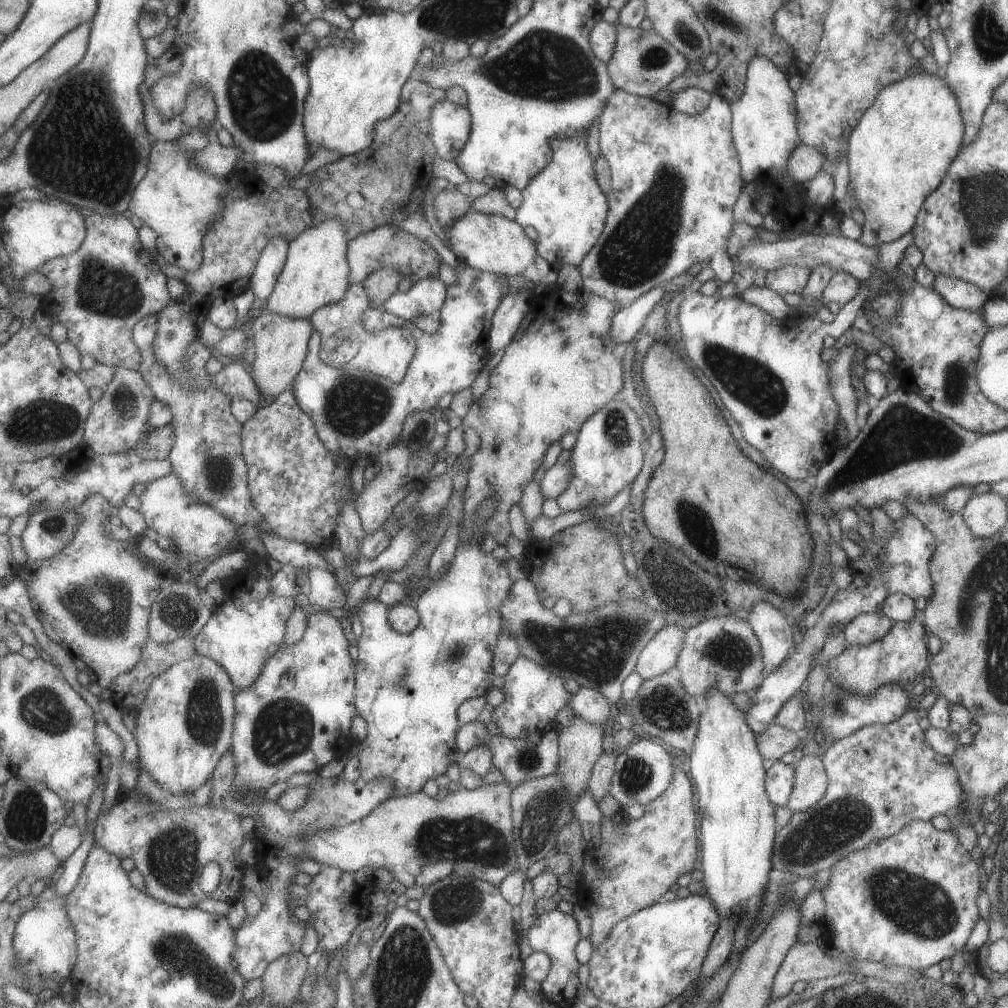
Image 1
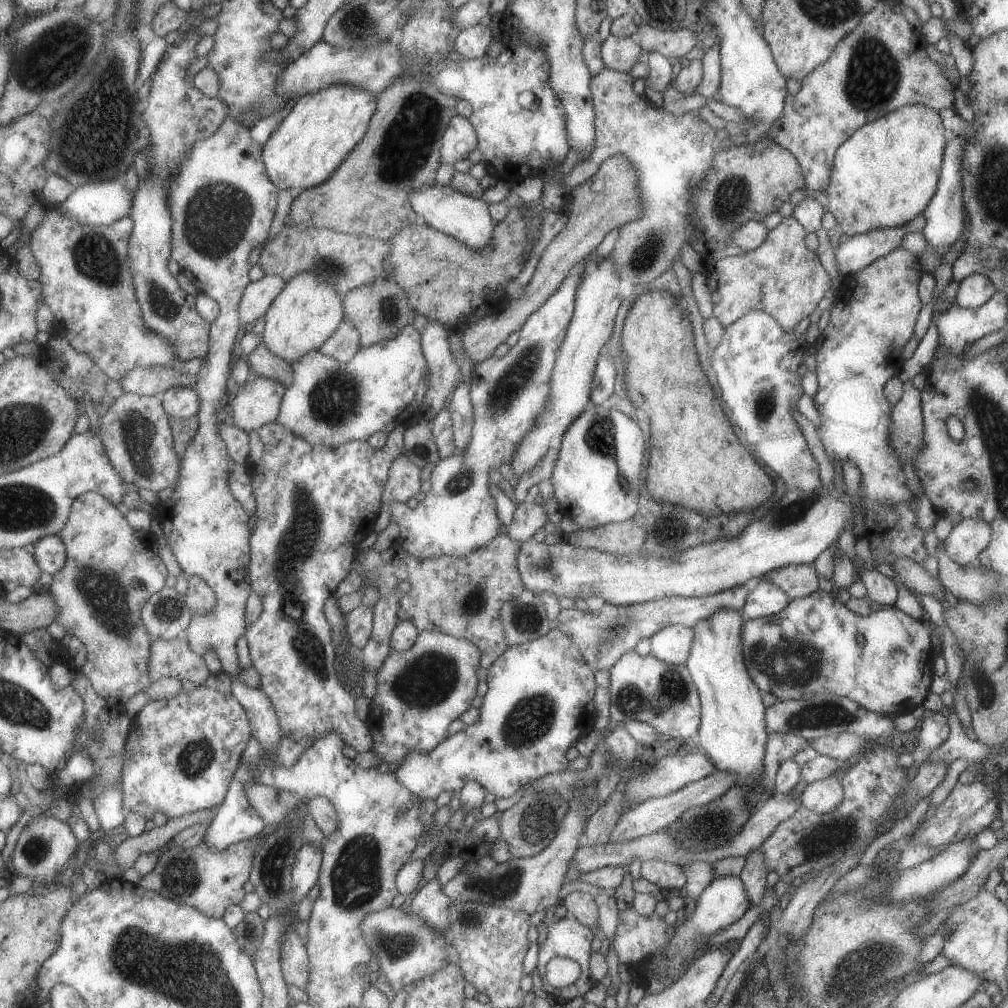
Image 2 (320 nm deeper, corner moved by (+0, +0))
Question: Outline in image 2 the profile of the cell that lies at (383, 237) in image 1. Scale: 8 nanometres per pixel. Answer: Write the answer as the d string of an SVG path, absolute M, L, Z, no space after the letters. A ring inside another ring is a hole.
M512 205L508 206L507 214L501 222L495 223L489 242L480 249L471 248L446 235L428 224L409 225L391 240L392 254L386 257L386 269L391 278L397 281L409 295L410 304L429 321L440 322L449 333L464 331L470 320L479 320L491 314L499 314L505 308L511 295L506 294L504 285L513 280L519 272L532 249L532 242L526 235L526 226L522 212Z

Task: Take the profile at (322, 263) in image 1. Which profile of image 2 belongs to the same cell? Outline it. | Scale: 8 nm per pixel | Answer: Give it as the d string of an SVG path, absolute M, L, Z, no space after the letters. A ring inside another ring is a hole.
M308 272L297 274L264 318L263 342L273 354L290 363L296 363L311 351L319 351L346 320L343 296L332 284L318 278L317 274Z

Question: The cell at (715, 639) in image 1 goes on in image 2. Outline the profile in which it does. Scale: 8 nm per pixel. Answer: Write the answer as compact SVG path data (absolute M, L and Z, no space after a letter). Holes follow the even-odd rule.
M819 588L807 596L790 599L789 602L775 614L754 619L744 619L741 631L741 642L744 663L746 664L746 669L749 676L753 679L753 682L757 685L757 688L761 693L769 692L769 694L773 694L773 696L775 696L777 701L797 700L800 699L803 694L807 694L807 692L831 693L832 695L837 695L852 700L866 711L878 715L885 715L887 717L894 717L903 714L904 712L913 712L913 710L919 706L920 702L923 702L925 695L929 692L929 684L934 676L932 673L932 668L933 658L936 651L931 645L929 632L927 630L927 626L923 624L923 621L918 621L915 620L915 618L911 618L911 616L908 614L897 610L895 606L892 606L892 608L887 608L887 610L878 609L868 616L858 615L857 613L853 613L852 610L849 610L844 604L835 599L831 592L827 593ZM811 608L825 608L825 622L821 624L821 628L817 628L817 630L811 630L811 628L809 628L809 630L807 630L807 632L803 632L803 634L793 630L793 632L791 632L791 636L783 632L783 628L781 628L781 620L783 620L782 616L793 616L793 620L805 620L805 618L807 618L807 612L809 612ZM857 634L861 634L861 636L863 636L863 644L857 644L855 641L855 636L857 636Z

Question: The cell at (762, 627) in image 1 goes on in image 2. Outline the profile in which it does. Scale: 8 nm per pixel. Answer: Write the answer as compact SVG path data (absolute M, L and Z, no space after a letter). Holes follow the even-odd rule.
M759 579L747 593L740 614L743 619L754 619L779 612L788 602L788 596L776 584Z

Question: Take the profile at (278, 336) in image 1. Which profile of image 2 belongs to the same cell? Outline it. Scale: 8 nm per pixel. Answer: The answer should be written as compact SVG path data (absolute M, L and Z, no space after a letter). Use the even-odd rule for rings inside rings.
M259 375L247 382L228 402L235 428L249 434L250 431L277 422L286 390L286 386L279 381Z

